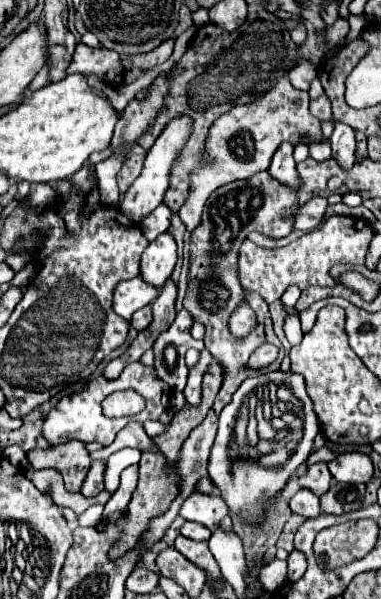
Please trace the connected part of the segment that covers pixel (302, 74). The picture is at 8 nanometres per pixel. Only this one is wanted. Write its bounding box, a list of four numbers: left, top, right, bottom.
[288,62,316,90]

